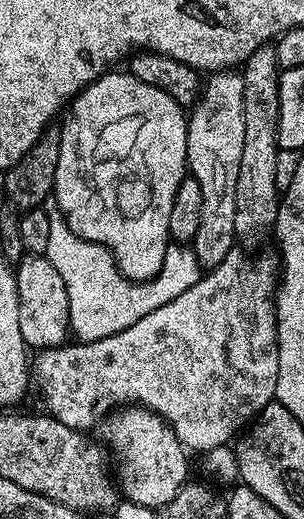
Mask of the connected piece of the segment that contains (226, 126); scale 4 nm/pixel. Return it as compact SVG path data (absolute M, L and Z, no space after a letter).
M238 71L216 72L206 77L198 99L187 116L187 166L189 174L201 186L201 226L193 241L195 259L200 269L216 268L236 247L237 237L233 226L233 213L237 211L237 174L241 170L241 149L245 146L245 102L243 77Z

